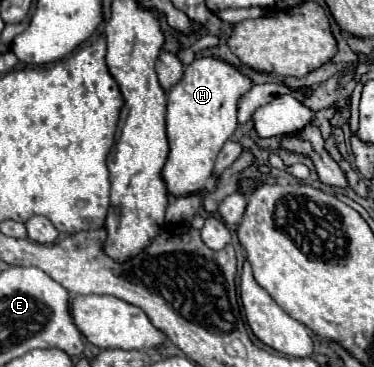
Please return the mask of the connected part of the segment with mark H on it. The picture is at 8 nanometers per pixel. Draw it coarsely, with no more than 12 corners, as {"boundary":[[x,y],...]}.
{"boundary":[[195,58],[167,98],[169,194],[215,188],[249,76]]}

